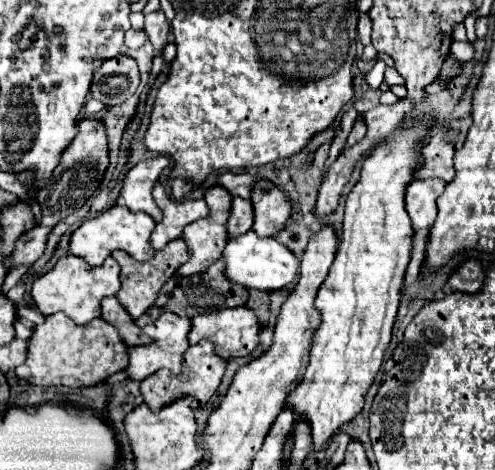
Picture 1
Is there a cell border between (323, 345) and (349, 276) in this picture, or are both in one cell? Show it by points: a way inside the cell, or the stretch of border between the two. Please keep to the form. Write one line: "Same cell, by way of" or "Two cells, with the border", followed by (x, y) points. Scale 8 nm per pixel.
Same cell, by way of (323, 342), (341, 321)

